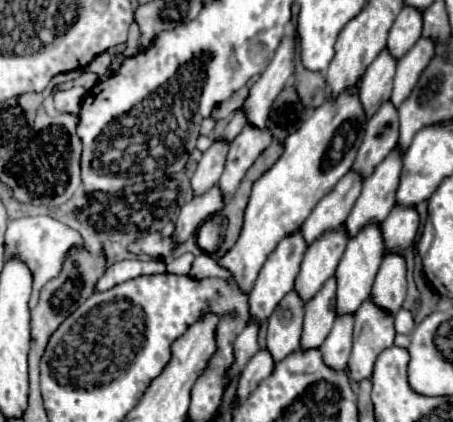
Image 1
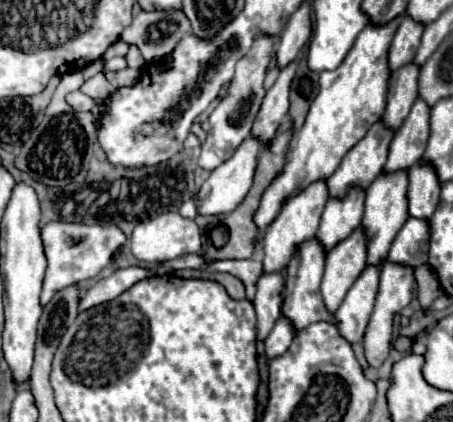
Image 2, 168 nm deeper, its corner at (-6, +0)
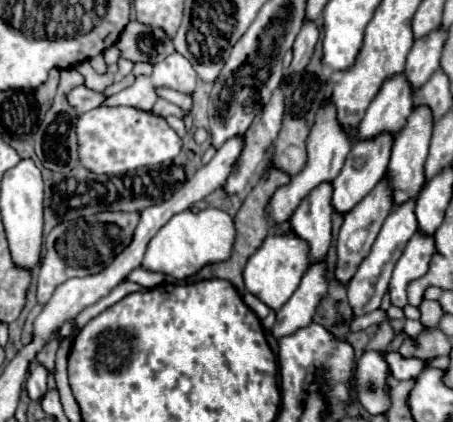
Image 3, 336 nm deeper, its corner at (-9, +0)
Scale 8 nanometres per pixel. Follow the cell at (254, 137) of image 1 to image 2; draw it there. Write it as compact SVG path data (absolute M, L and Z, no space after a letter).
M292 62L290 66L286 66L286 70L280 72L276 84L264 96L260 112L250 130L250 136L256 138L262 146L266 146L274 138L282 122L282 116L290 108L290 84L292 84L294 72L296 72L296 62Z

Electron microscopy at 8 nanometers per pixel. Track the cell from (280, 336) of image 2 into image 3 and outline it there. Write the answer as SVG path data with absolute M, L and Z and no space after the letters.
M319 260L313 262L313 266L309 266L295 294L277 312L277 322L271 328L275 338L283 338L285 334L293 334L295 330L311 324L317 304L327 294L327 286L329 286L327 272L329 272L327 260Z

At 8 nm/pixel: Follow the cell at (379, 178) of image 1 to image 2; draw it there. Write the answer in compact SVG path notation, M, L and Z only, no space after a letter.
M418 98L406 122L402 124L402 128L396 132L396 136L390 142L384 174L410 170L422 158L422 150L426 148L426 138L430 132L428 116L430 116L430 108L426 106L426 102Z

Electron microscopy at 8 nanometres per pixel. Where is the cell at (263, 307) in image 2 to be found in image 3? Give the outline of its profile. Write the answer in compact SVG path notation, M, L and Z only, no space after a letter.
M289 230L285 234L269 234L245 264L245 270L243 270L245 288L251 294L255 294L261 302L265 302L269 308L279 310L297 290L309 264L311 264L309 262L309 244L303 238L299 238L293 230Z

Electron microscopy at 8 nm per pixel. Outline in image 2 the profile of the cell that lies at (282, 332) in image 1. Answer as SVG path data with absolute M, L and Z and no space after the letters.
M310 240L298 248L294 254L290 266L286 268L286 288L284 288L284 304L282 304L282 316L290 320L294 326L294 332L304 330L306 326L320 322L320 320L330 320L336 322L334 318L326 318L326 306L322 306L322 296L320 296L320 280L324 272L324 262L326 256L322 254L322 248L318 246L318 240Z

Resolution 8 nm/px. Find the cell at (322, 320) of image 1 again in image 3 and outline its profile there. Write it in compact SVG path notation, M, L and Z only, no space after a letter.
M385 176L353 210L345 214L345 222L337 236L337 268L335 268L335 276L341 284L353 278L353 274L357 272L357 266L361 264L361 258L369 254L369 246L373 246L373 238L377 238L377 230L381 230L381 222L385 222L385 218L389 216L389 210L393 210L393 190Z

